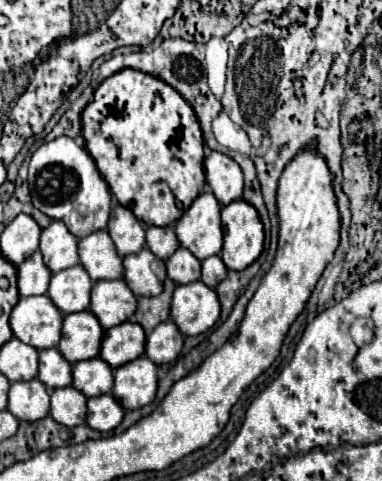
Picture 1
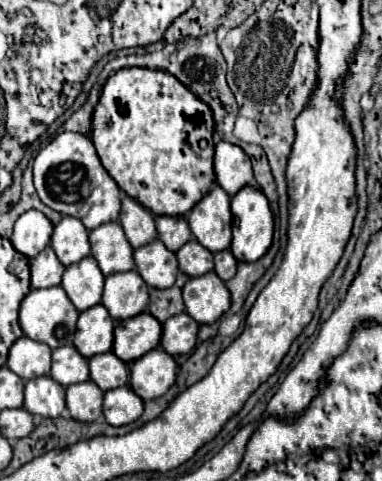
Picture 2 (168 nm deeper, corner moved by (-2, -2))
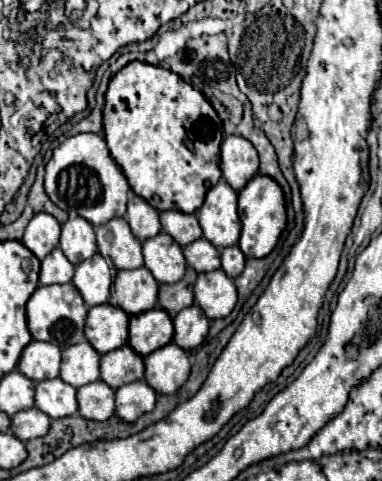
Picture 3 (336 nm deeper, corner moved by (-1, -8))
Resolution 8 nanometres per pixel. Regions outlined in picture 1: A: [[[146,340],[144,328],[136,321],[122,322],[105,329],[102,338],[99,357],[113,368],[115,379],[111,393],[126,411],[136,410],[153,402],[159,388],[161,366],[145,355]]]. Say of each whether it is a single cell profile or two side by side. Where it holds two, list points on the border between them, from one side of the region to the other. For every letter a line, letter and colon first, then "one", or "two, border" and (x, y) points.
A: two, border (144, 355), (139, 355), (113, 369)

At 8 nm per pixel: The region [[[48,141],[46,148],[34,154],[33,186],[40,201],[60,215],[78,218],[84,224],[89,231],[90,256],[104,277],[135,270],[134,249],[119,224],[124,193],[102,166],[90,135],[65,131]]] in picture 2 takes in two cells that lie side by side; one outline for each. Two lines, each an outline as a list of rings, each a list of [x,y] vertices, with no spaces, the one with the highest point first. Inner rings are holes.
[[[65,131],[55,135],[48,141],[50,141],[50,144],[46,148],[42,148],[40,152],[36,150],[34,154],[33,186],[40,201],[48,208],[60,213],[60,215],[78,218],[88,231],[108,224],[108,222],[119,221],[124,195],[123,190],[120,190],[118,184],[114,182],[110,174],[102,166],[90,135]]]
[[[119,221],[108,222],[99,226],[94,230],[89,231],[89,243],[90,243],[90,256],[96,260],[96,263],[100,267],[100,272],[104,277],[111,276],[111,274],[129,272],[135,270],[135,263],[133,258],[134,249],[128,243],[126,235]]]

